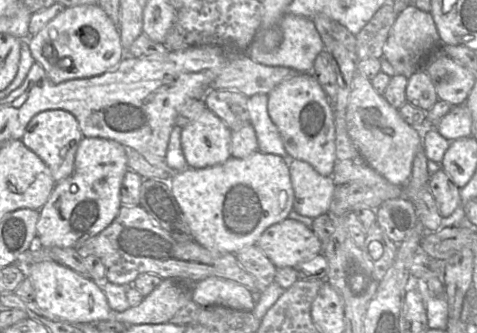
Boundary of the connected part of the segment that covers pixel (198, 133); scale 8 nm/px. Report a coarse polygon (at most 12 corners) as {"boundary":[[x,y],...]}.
{"boundary":[[204,109],[182,127],[187,167],[230,158],[231,131]]}

